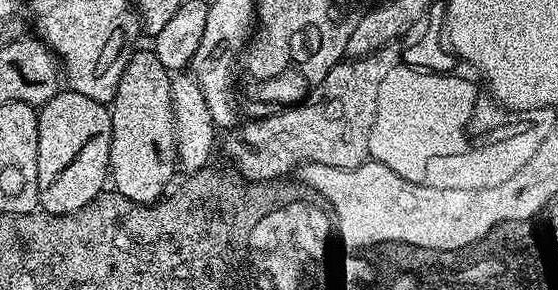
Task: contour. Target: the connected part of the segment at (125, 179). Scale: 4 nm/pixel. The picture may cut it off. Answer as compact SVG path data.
M151 50L136 52L126 59L111 101L107 172L113 175L112 187L123 198L140 204L156 204L174 183L173 171L179 168L178 123L174 120L170 72Z

